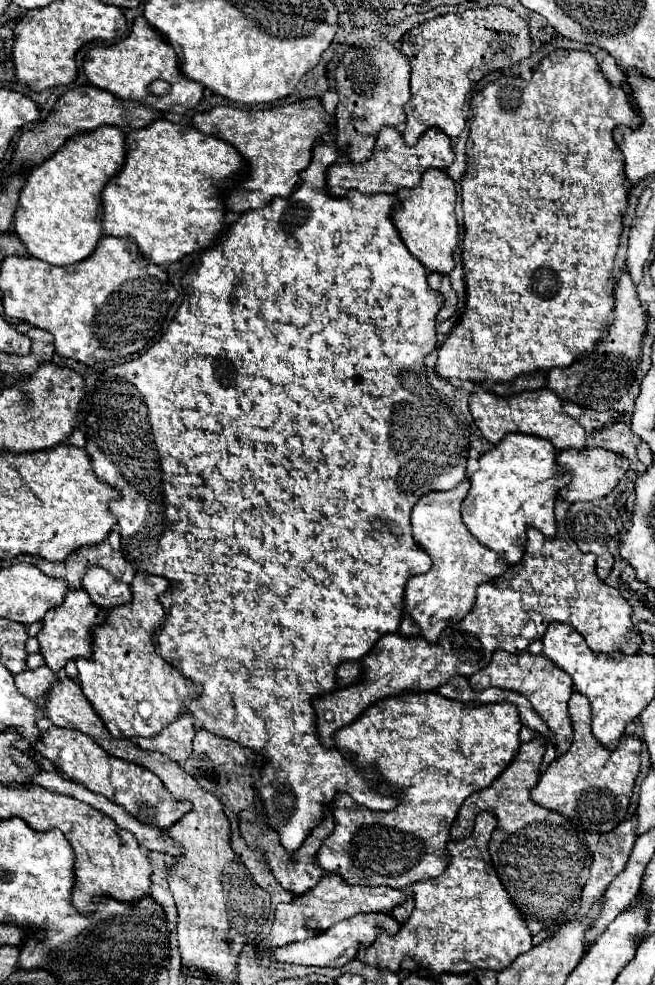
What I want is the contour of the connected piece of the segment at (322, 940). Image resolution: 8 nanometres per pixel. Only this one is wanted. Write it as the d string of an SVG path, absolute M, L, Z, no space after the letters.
M367 913L367 915L355 915L353 919L341 921L333 927L329 927L329 931L323 931L321 935L309 937L305 941L299 943L289 943L285 947L277 947L271 951L271 959L273 961L281 961L281 963L297 963L297 965L315 965L315 967L343 967L345 963L353 961L357 951L359 951L359 943L361 945L369 945L373 943L373 939L379 933L389 933L389 935L397 935L399 931L399 923L395 923L395 919L391 919L385 913Z

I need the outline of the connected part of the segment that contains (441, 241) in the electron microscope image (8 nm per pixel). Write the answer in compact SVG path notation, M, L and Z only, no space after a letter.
M429 169L425 171L417 187L397 191L397 205L393 207L391 221L397 227L405 247L411 251L413 257L421 261L421 265L427 271L449 275L455 267L453 249L459 239L459 227L455 219L455 201L457 201L455 181L441 169Z

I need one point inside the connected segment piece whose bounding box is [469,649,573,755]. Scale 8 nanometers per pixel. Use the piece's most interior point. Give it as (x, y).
(548, 688)

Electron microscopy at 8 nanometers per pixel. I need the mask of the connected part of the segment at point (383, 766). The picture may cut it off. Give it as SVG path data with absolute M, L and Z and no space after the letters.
M427 691L393 695L367 707L353 723L337 733L335 747L357 767L375 767L385 785L401 793L401 801L393 811L371 811L357 805L347 793L337 795L331 808L335 831L325 839L317 855L319 867L343 875L351 885L389 885L395 889L439 877L449 865L449 829L461 803L471 793L489 787L507 769L521 745L519 731L519 709L513 703L467 707L465 703Z

